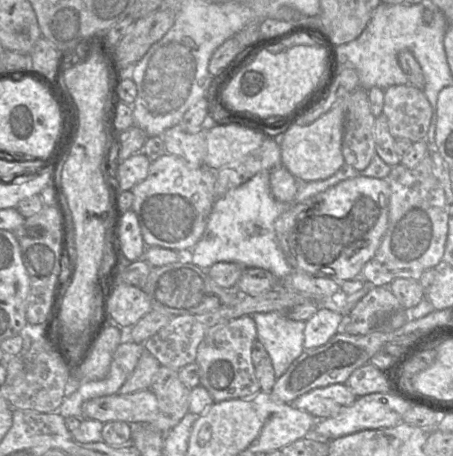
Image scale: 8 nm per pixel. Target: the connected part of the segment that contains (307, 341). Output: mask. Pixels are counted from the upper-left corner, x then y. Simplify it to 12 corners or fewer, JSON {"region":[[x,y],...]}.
{"region":[[319,307],[306,321],[304,350],[326,344],[342,313]]}

